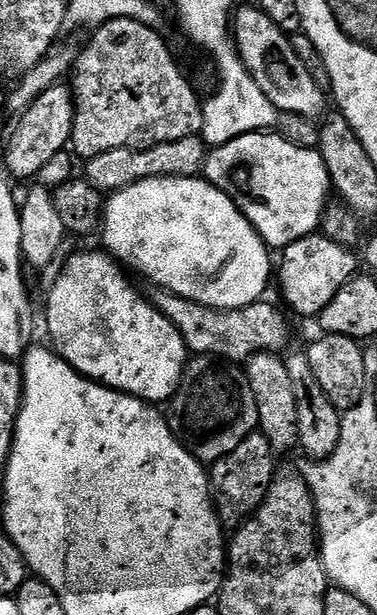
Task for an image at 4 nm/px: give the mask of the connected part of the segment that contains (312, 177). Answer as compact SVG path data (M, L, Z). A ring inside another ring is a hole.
M266 131L250 132L241 138L233 138L233 142L225 142L219 148L211 148L203 164L202 175L239 207L241 214L245 214L247 221L255 227L257 234L271 250L282 250L301 238L316 235L323 222L323 211L329 203L327 195L333 192L331 179L319 151L293 146L293 142L285 137Z

